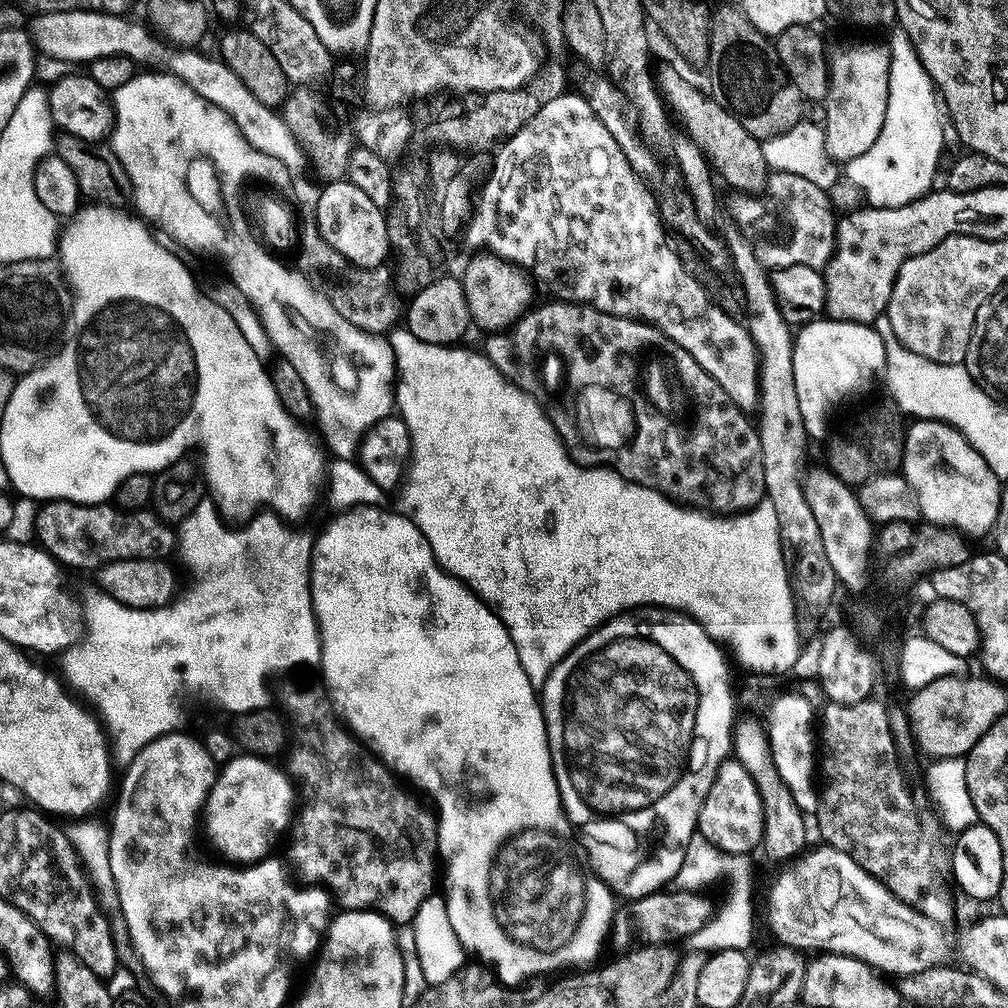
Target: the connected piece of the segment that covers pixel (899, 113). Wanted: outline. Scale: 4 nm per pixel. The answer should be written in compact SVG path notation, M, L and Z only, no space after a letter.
M896 34L890 43L884 125L870 150L849 160L844 168L853 186L860 188L871 207L901 208L903 204L928 195L940 164L940 151L944 148L943 123L938 93L928 71L922 66L910 38Z

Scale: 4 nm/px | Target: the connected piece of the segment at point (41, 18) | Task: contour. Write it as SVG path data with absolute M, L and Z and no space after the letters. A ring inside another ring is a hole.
M42 12L35 18L37 20L33 22L32 28L30 27L30 35L35 47L43 55L65 62L72 62L72 60L91 62L110 54L122 54L145 69L163 70L167 75L176 77L190 90L198 93L206 103L218 106L218 110L225 112L236 123L238 130L246 138L246 142L250 142L252 148L256 148L262 154L268 154L270 158L278 158L278 162L282 162L282 166L286 166L293 174L299 173L299 168L303 166L304 162L306 164L306 152L297 143L294 134L290 134L290 126L286 126L283 115L276 108L267 108L262 102L258 102L258 98L254 98L254 94L250 94L250 90L246 90L246 86L238 78L238 74L234 74L234 70L230 70L230 66L226 66L223 60L215 55L212 55L213 57L203 56L202 53L196 52L200 50L195 47L173 46L167 39L161 38L162 40L159 40L155 36L157 33L151 27L148 29L146 25L139 24L136 20L127 20L129 17L124 14L111 16L105 12Z

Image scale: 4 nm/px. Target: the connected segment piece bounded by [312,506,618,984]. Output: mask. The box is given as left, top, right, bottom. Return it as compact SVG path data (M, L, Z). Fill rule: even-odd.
M357 506L357 507L354 507L354 508L349 508L349 509L347 509L347 510L344 510L344 511L341 511L341 512L340 512L340 513L339 513L339 514L336 514L336 515L340 515L340 516L336 516L336 517L334 517L334 518L333 518L333 520L332 520L332 521L330 521L330 522L329 522L329 524L328 524L328 525L326 525L326 526L325 526L325 528L324 528L324 529L322 529L322 530L321 530L321 532L320 532L320 537L319 537L319 536L318 536L318 535L317 535L317 536L316 536L316 537L315 537L315 540L314 540L314 547L313 547L313 549L312 549L312 605L313 605L313 606L314 606L314 610L315 610L315 611L316 611L316 623L317 623L317 624L319 624L319 625L320 625L320 663L319 663L319 665L318 665L318 668L319 668L319 671L320 671L320 670L322 670L322 671L324 671L324 680L325 680L325 681L324 681L324 680L323 680L323 683L324 683L324 684L325 684L325 685L327 685L327 687L328 687L328 688L329 688L329 689L330 689L330 699L331 699L331 701L332 701L332 703L333 703L333 705L334 705L334 707L335 707L335 709L336 709L336 711L337 711L337 713L339 713L339 715L340 715L340 716L341 716L341 717L342 717L342 720L343 720L343 723L344 723L344 724L345 724L345 725L347 725L347 727L348 727L348 728L349 728L349 729L351 729L351 731L352 731L352 732L353 732L353 733L355 733L355 735L356 735L356 736L357 736L357 737L359 737L359 739L360 739L360 740L361 740L361 741L363 741L363 743L364 743L364 744L365 744L365 745L366 745L366 747L367 747L367 749L368 749L368 751L369 751L369 752L371 752L371 753L372 753L372 755L373 755L373 756L375 756L375 757L376 757L376 759L378 759L378 760L380 760L380 761L382 761L382 763L384 763L384 764L385 764L385 766L386 766L386 767L388 767L388 769L389 769L389 770L391 770L391 771L392 771L392 772L393 772L393 773L395 773L395 775L396 775L396 776L397 776L397 777L400 777L400 778L403 778L403 779L404 779L404 780L405 780L405 781L408 781L408 780L413 780L413 782L414 782L414 783L416 783L416 784L417 784L417 786L418 786L418 787L420 787L420 788L421 788L421 790L422 790L422 791L424 791L424 792L429 792L429 794L430 794L430 795L432 795L432 800L433 800L433 802L434 802L434 803L436 803L436 808L437 808L437 809L436 809L436 808L435 808L435 811L436 811L436 812L437 812L437 813L438 813L438 819L437 819L437 821L436 821L436 846L437 846L437 849L438 849L438 856L439 856L439 859L440 859L440 860L441 860L441 861L442 861L442 872L443 872L443 875L444 875L444 872L445 872L445 874L446 874L446 875L448 875L448 892L447 892L447 891L446 891L446 895L445 895L445 896L444 896L444 902L445 902L445 906L446 906L446 914L448 914L448 915L449 915L449 922L450 922L450 926L452 926L452 927L453 927L453 932L454 932L454 934L456 934L456 935L457 935L457 938L458 938L458 942L460 942L460 943L461 943L461 946L462 946L462 947L463 947L463 948L464 948L464 950L465 950L465 953L468 953L468 954L471 954L471 955L472 955L472 952L473 952L473 954L474 954L474 955L476 955L476 956L477 956L477 958L478 958L478 959L476 959L476 960L477 960L477 961L479 961L479 963L480 963L480 964L481 964L481 965L484 965L484 966L487 966L487 965L486 965L486 964L489 964L489 966L490 966L490 967L492 967L492 968L493 968L493 970L494 970L494 971L496 971L496 972L497 972L497 974L498 974L498 975L500 975L500 980L501 980L501 982L502 982L502 983L504 983L504 984L516 984L516 983L518 983L518 982L519 982L519 980L524 980L524 979L526 979L526 978L527 978L527 976L528 976L528 971L532 971L532 972L552 972L552 971L554 971L554 970L555 970L555 968L568 968L568 967L570 967L570 966L571 966L571 964L586 964L586 965L582 965L582 966L588 966L588 965L591 965L591 964L592 964L592 963L593 963L593 962L596 962L596 961L592 961L592 962L591 962L591 960L596 960L596 959L598 959L598 958L599 958L599 956L600 956L600 951L602 951L602 950L603 950L603 948L604 948L604 939L605 939L605 940L606 940L606 941L607 941L607 940L608 940L608 939L609 939L609 936L610 936L610 933L611 933L611 931L612 931L612 920L613 920L613 919L615 919L615 917L616 917L616 914L617 914L617 911L618 911L618 900L617 900L617 897L616 897L616 896L615 896L615 895L614 895L614 893L613 893L613 891L612 891L612 889L611 889L611 887L609 887L609 885L607 885L607 884L605 884L605 883L604 883L604 881L603 881L603 880L601 880L601 879L600 879L600 877L599 877L599 876L597 876L597 875L596 875L596 873L595 873L595 872L593 872L593 871L592 871L592 869L591 869L591 867L589 867L589 865L588 865L588 864L587 864L587 863L585 863L585 861L584 861L584 860L583 860L583 859L581 859L581 860L582 860L582 861L580 861L580 860L575 860L575 858L574 858L574 857L572 857L572 856L576 856L576 855L578 855L578 854L579 854L579 855L581 855L581 852L582 852L582 848L581 848L581 845L580 845L580 844L579 844L579 843L578 843L578 840L577 840L577 837L576 837L576 836L575 836L575 835L574 835L574 826L573 826L573 824L572 824L572 823L570 823L570 822L569 822L569 820L568 820L568 815L567 815L567 814L566 814L566 813L564 813L564 803L563 803L563 802L562 802L562 801L560 801L560 791L559 791L559 790L558 790L558 786L557 786L557 785L556 785L556 775L555 775L555 774L554 774L554 770L553 770L553 769L552 769L552 759L551 759L551 758L550 758L550 750L549 750L549 749L548 749L548 735L547 735L547 734L546 734L546 726L545 726L545 725L544 725L544 709L543 709L543 707L542 707L542 704L541 704L541 701L540 701L540 700L539 700L539 699L538 699L538 692L537 692L537 689L535 689L535 688L532 688L532 687L531 687L531 686L530 686L530 678L526 678L526 670L522 670L522 662L518 662L518 650L517 650L517 649L516 649L516 647L515 647L515 646L514 646L514 642L513 642L513 641L512 641L512 639L511 639L511 638L510 638L510 634L509 634L509 633L508 633L508 631L507 631L507 630L506 630L506 626L502 626L502 622L501 622L501 621L500 621L500 619L498 619L498 618L497 618L497 616L496 616L496 615L494 615L494 613L492 613L492 612L491 612L491 611L490 611L490 610L489 610L489 609L488 609L488 606L487 606L487 605L486 605L486 604L484 604L484 603L482 603L482 602L481 602L481 600L479 600L479 599L478 599L478 598L477 598L477 597L476 597L476 596L475 596L475 595L474 595L474 593L473 593L473 592L472 592L472 591L470 591L470 590L469 590L469 589L468 589L468 587L467 587L467 586L465 586L465 585L464 585L464 583L462 583L462 581L460 581L460 580L455 580L455 578L454 578L454 577L453 577L453 576L450 576L450 575L448 575L448 573L447 573L447 572L445 572L445 571L444 571L444 569L443 569L443 568L441 568L441 566L440 566L440 563L438 563L438 562L437 562L437 561L436 561L436 559L435 559L435 558L434 558L434 554L433 554L433 553L432 553L432 551L431 551L431 550L430 550L430 542L426 542L426 538L425 538L425 537L424 537L424 535L423 535L423 534L422 534L422 530L418 530L418 526L414 526L414 522L413 522L413 521L412 521L412 518L411 518L411 516L409 516L409 515L407 515L407 514L401 514L401 513L400 513L400 512L399 512L399 511L397 511L397 512L398 512L398 513L396 513L396 512L387 512L387 510L386 510L386 509L387 509L387 507L384 507L384 506ZM528 831L532 831L532 832L536 832L536 833L534 833L534 834L533 834L533 836L532 836L532 844L533 844L533 846L534 846L534 847L536 847L536 848L537 848L537 850L538 850L538 851L540 851L540 852L500 852L500 847L502 847L502 846L503 846L503 844L508 844L508 843L510 843L510 842L511 842L511 840L512 840L512 835L514 835L514 834L516 834L516 833L518 833L518 832L528 832ZM500 939L504 939L504 940L508 940L508 941L506 941L506 942L505 942L505 944L500 944ZM520 948L533 948L533 950L534 950L534 951L536 951L536 953L534 953L534 954L533 954L533 956L532 956L532 957L530 957L530 958L529 958L529 960L528 960L528 956L527 956L527 954L526 954L526 953L524 953L524 952L523 952L523 950L522 950L522 949L520 949Z

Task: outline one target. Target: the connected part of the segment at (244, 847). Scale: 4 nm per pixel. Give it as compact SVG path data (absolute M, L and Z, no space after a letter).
M251 754L233 755L228 765L219 769L214 786L208 792L208 801L204 804L202 826L208 830L213 844L232 862L255 862L269 855L268 844L276 840L276 836L285 835L286 829L294 820L294 784L289 773L280 768L271 759Z

